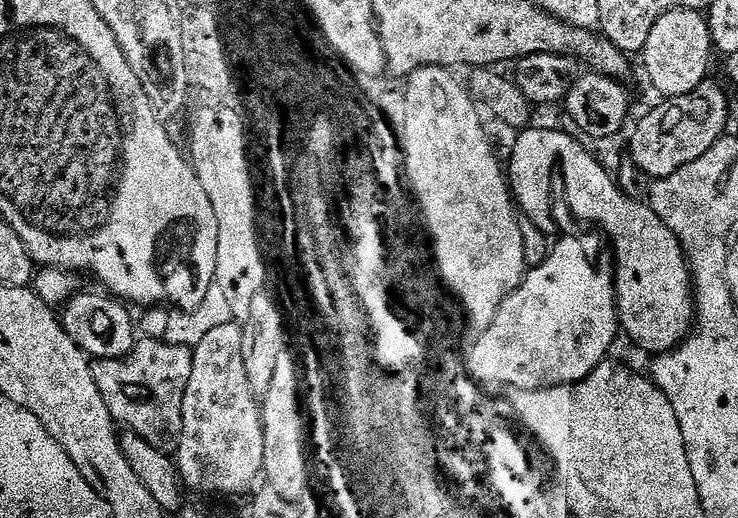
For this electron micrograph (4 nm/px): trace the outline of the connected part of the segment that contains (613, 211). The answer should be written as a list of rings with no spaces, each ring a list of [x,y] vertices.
[[[528,126],[519,133],[516,145],[512,148],[512,157],[506,160],[506,175],[515,203],[519,211],[546,233],[552,229],[552,187],[556,176],[564,187],[564,200],[568,208],[580,220],[589,220],[597,224],[612,239],[612,248],[616,251],[614,279],[616,282],[616,312],[620,315],[620,328],[641,348],[651,354],[667,354],[679,346],[694,328],[694,289],[692,269],[684,254],[680,240],[654,214],[651,203],[643,200],[631,200],[620,189],[613,173],[604,169],[591,153],[587,152],[575,135],[567,136],[556,128],[534,128]]]

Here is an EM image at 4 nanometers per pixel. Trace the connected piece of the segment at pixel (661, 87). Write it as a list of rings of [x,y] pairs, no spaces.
[[[689,8],[670,10],[654,22],[650,38],[642,53],[644,72],[648,80],[661,93],[661,97],[690,94],[699,84],[709,79],[708,67],[712,64],[714,49],[712,35],[704,12],[695,12]]]

